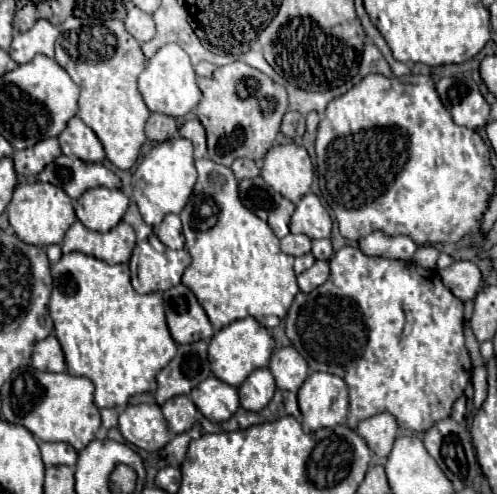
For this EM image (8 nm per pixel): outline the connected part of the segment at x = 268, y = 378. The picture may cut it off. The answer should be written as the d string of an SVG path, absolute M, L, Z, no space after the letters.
M258 368L254 370L246 382L238 388L240 392L240 404L246 410L258 412L262 410L274 396L276 392L276 384L274 384L274 376L268 368Z

